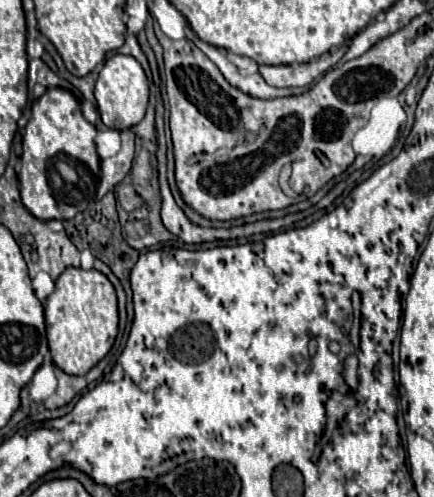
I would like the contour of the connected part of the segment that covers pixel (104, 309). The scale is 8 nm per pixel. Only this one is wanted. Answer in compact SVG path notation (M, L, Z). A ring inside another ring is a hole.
M65 269L57 279L57 289L45 305L49 351L59 369L73 375L85 375L113 347L117 337L117 295L111 281L97 269Z

